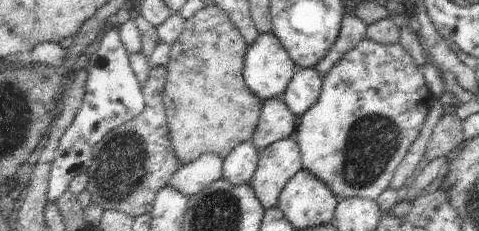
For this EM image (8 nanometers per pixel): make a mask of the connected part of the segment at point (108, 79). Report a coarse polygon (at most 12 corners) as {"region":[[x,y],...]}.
{"region":[[116,29],[88,60],[86,92],[48,181],[56,202],[105,134],[145,107]]}

